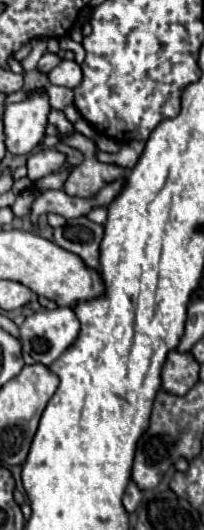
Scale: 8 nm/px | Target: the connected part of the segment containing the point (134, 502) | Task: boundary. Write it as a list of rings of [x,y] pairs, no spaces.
[[[130,481],[128,487],[126,487],[126,493],[124,493],[124,507],[126,507],[126,511],[134,511],[138,507],[140,499],[142,499],[142,491],[138,489],[138,485],[134,481]]]

